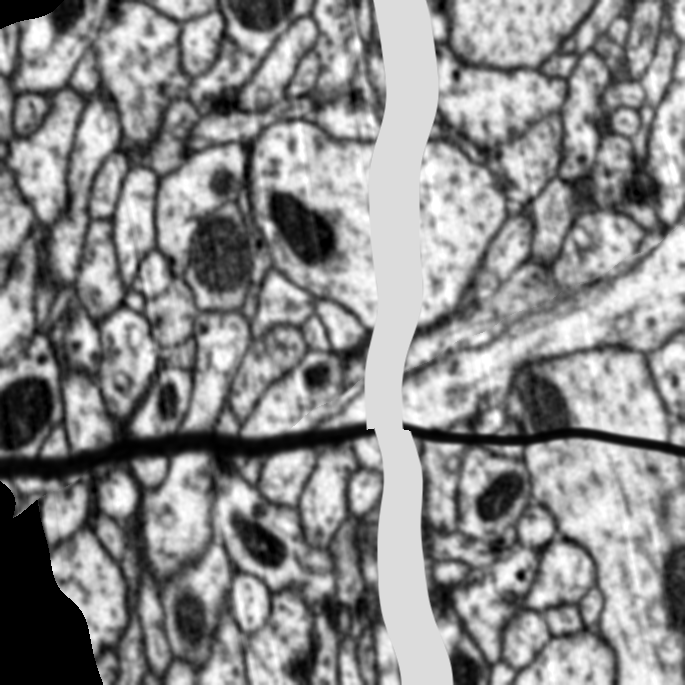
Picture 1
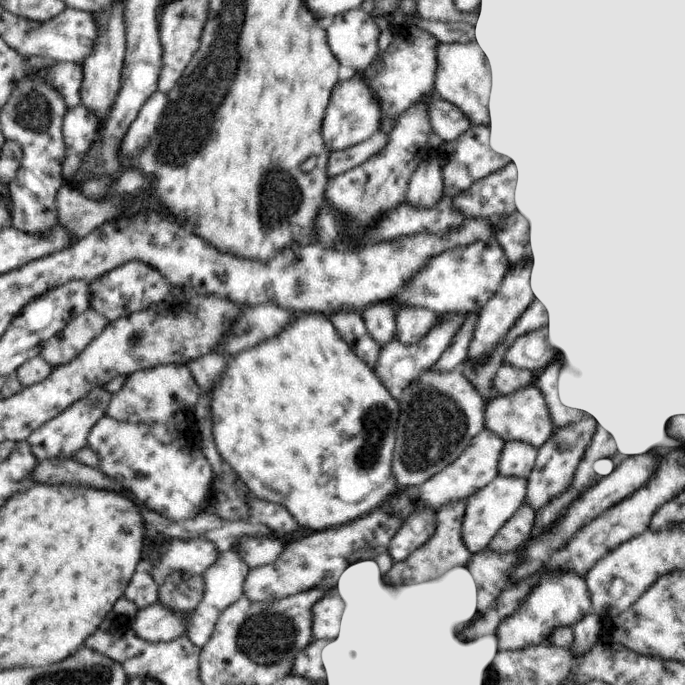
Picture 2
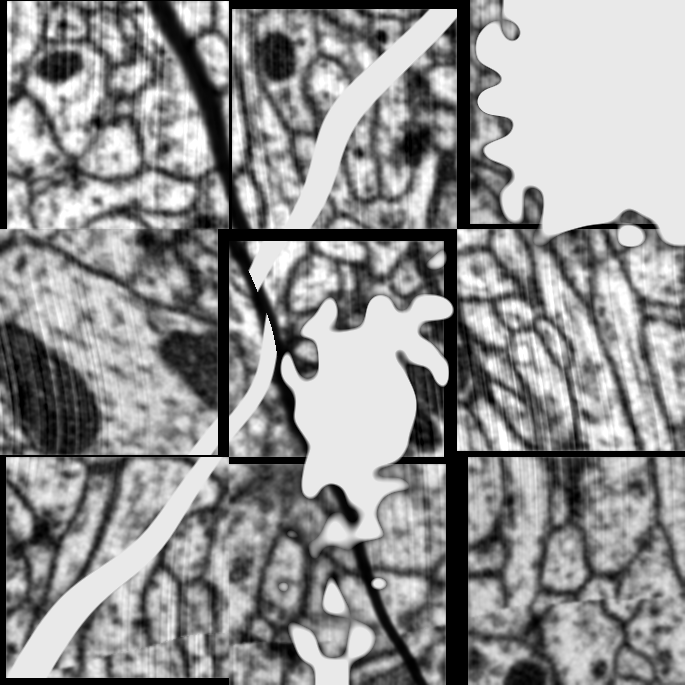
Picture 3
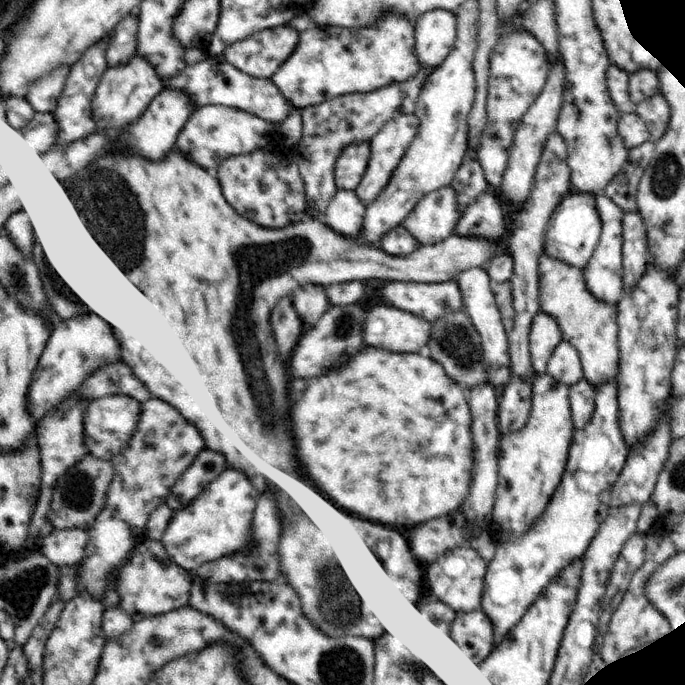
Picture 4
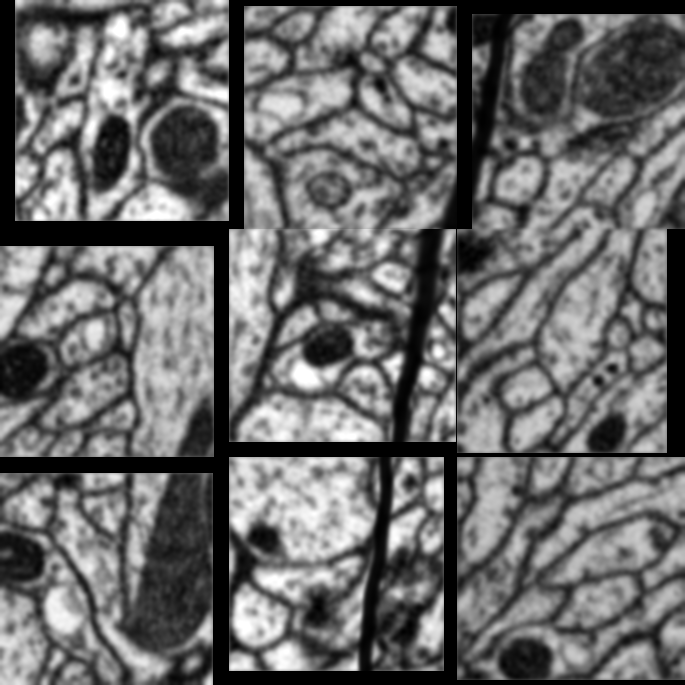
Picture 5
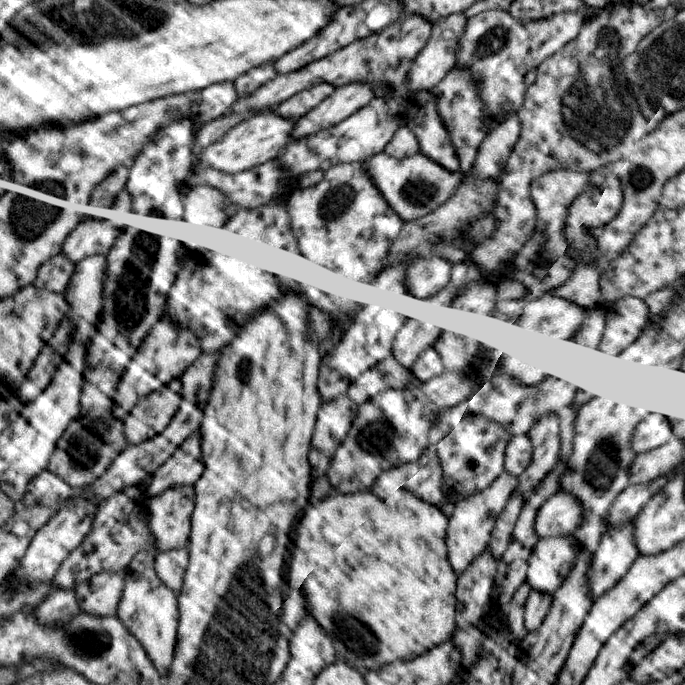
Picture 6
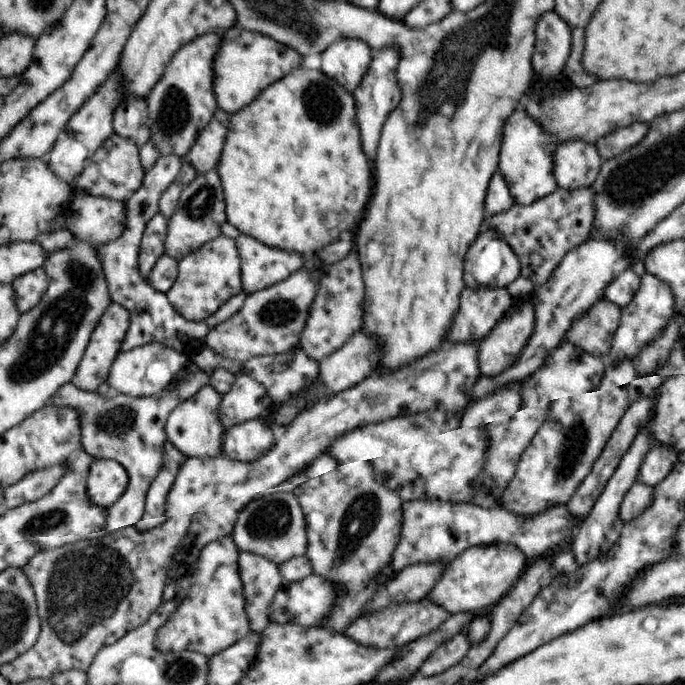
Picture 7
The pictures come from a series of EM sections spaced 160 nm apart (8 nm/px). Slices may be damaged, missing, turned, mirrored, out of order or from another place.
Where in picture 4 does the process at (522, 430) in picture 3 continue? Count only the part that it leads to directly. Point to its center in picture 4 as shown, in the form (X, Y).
(515, 409)

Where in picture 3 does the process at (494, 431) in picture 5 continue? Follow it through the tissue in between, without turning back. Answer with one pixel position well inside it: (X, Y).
(477, 274)

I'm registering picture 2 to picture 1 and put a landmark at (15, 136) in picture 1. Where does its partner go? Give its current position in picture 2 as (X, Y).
(559, 627)

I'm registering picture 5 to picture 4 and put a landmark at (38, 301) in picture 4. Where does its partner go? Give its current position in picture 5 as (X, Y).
(115, 166)

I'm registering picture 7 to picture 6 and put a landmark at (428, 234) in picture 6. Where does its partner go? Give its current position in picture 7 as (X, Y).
(240, 486)

